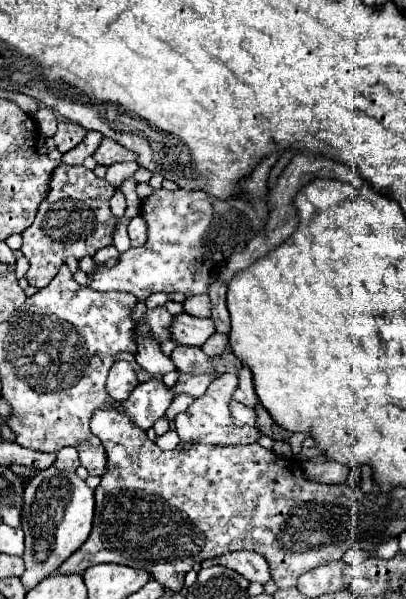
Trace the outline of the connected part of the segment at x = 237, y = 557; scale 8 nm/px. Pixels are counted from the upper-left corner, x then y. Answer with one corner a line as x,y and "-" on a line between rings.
238,550
238,552
230,552
226,556
220,556
216,560
208,560
206,566
212,564
222,564
228,566
230,570
236,570
238,574
242,574
246,580
250,582
268,582
270,580
270,566
266,562
266,558
258,552
252,550

